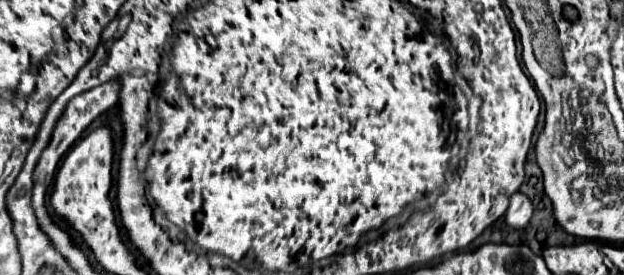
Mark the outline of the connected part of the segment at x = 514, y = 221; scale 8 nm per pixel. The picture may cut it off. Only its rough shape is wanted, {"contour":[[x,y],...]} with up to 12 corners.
{"contour":[[519,191],[509,199],[505,213],[513,229],[527,227],[533,205]]}

